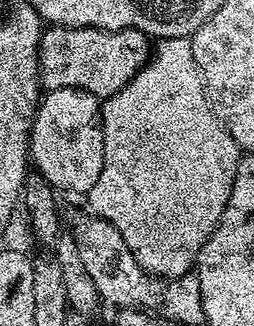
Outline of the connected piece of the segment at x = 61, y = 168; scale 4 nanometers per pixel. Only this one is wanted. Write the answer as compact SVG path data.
M68 86L48 91L31 123L29 156L36 171L55 190L71 190L79 196L86 195L97 184L104 167L102 101L84 89Z

